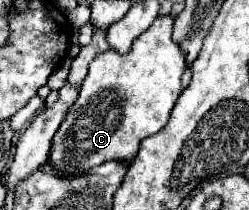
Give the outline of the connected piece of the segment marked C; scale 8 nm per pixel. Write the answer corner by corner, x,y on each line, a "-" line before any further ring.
170,16
156,18
152,26
136,38
126,56
112,50
96,56
76,102
52,138
50,168
58,176
76,178
110,160
126,164
134,160
138,144
168,124
174,102
182,92
180,78
184,70
186,60
172,42

